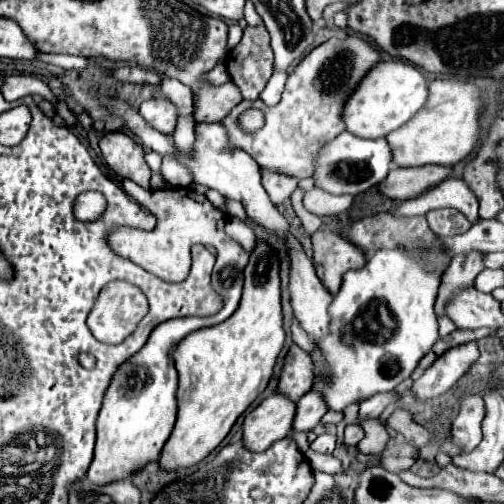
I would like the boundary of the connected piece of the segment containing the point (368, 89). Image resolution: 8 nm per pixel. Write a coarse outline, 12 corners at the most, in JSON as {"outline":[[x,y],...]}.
{"outline":[[387,59],[359,83],[343,119],[387,137],[427,103],[429,81]]}

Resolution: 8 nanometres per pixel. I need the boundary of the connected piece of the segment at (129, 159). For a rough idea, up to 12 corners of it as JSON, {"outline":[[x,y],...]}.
{"outline":[[123,131],[99,141],[103,159],[121,177],[149,187],[143,147]]}

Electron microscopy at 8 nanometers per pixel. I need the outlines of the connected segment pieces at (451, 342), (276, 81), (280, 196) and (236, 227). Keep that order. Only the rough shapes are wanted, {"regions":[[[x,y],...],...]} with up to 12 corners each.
{"regions":[[[459,331],[437,339],[435,347],[419,361],[411,379],[419,379],[423,371],[447,349],[477,341],[491,331]],[[273,73],[259,95],[265,105],[277,105],[287,73]],[[261,171],[261,183],[271,201],[283,203],[295,191],[299,179]],[[231,217],[225,225],[231,239],[247,251],[255,247],[255,231],[247,221]]]}

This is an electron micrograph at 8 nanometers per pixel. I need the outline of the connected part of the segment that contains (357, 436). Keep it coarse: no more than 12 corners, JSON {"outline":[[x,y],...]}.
{"outline":[[361,425],[345,427],[345,445],[357,445],[365,437]]}

